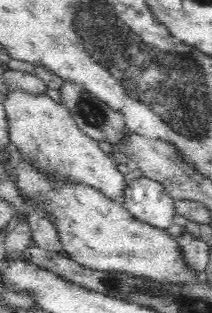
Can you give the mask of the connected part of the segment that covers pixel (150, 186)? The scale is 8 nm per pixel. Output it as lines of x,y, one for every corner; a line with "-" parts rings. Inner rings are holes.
143,175
126,182
122,203
136,220
164,231
177,218
174,201
165,188

